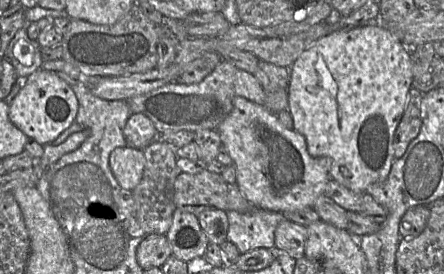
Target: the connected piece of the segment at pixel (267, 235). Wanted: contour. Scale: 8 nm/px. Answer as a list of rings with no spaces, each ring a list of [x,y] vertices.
[[[255,209],[249,213],[226,211],[229,228],[227,240],[235,244],[240,254],[258,248],[275,247],[275,230],[286,220],[281,212]]]

